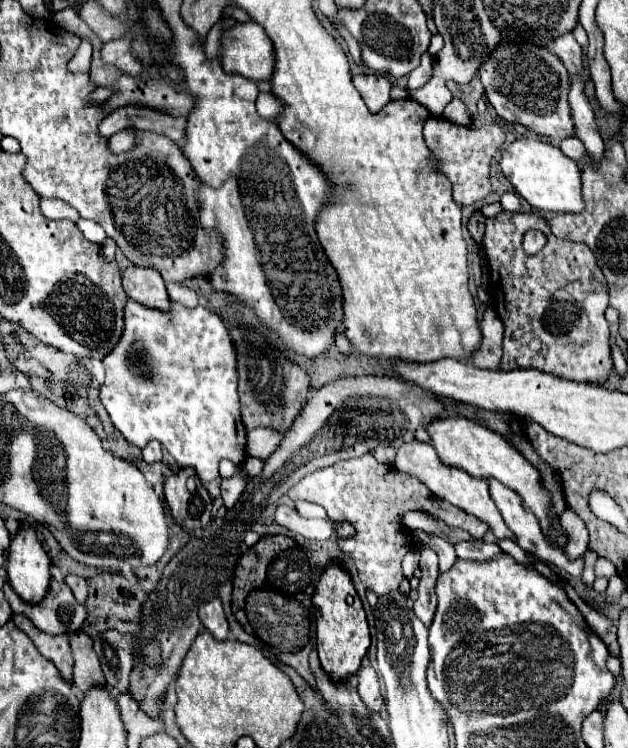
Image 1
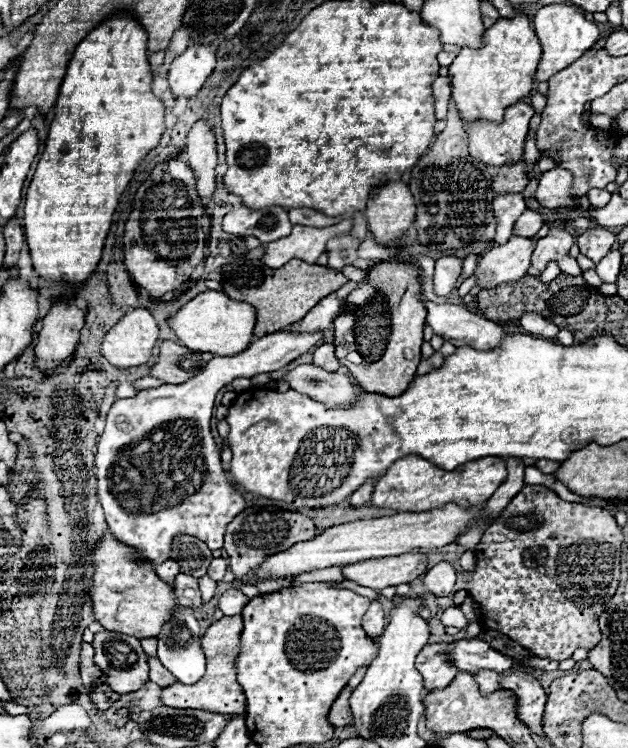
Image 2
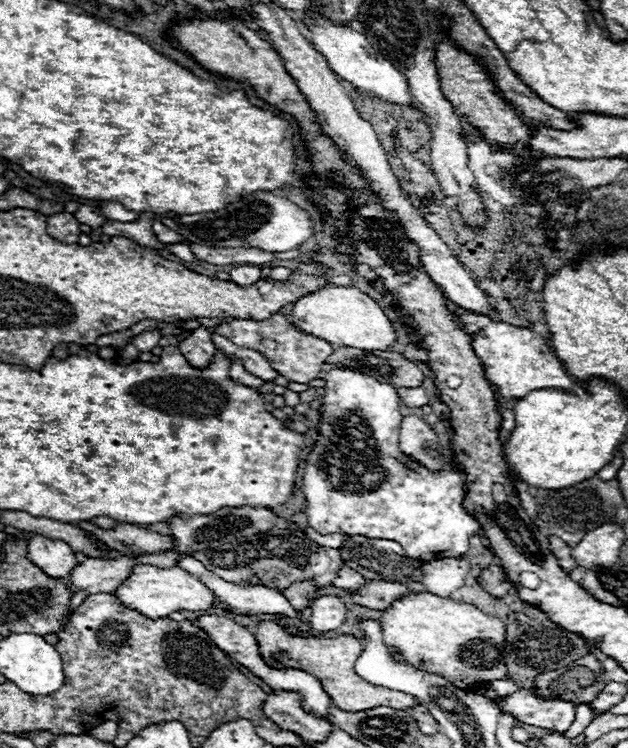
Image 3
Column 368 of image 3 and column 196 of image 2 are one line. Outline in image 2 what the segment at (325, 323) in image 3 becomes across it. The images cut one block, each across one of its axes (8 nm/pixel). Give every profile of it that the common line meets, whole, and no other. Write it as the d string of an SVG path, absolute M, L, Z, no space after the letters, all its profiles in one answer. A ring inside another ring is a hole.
M206 290L180 308L168 324L180 338L180 342L194 352L212 352L212 354L240 354L252 342L252 332L256 324L256 310L248 302L238 302L228 298L224 292Z

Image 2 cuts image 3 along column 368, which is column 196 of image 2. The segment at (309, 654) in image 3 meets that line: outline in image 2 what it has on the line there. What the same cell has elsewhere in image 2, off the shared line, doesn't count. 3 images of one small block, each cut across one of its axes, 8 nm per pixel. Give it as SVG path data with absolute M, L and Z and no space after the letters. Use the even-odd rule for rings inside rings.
M224 616L218 622L214 622L202 636L202 650L206 652L206 674L192 686L184 684L172 684L162 690L162 702L170 708L196 708L196 710L208 710L218 714L240 714L244 716L244 692L240 690L240 684L236 682L236 668L232 662L236 660L236 654L240 654L240 630L242 630L242 616Z

